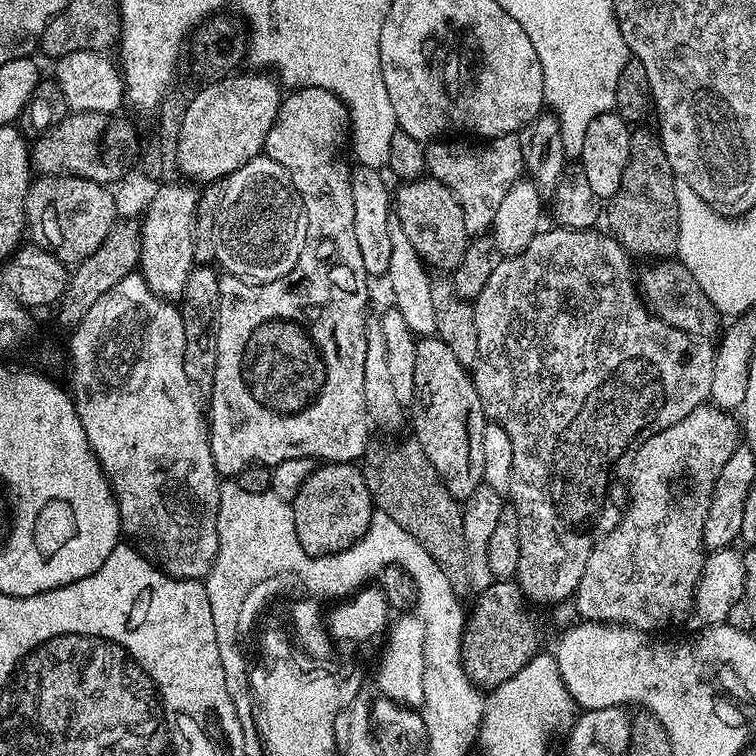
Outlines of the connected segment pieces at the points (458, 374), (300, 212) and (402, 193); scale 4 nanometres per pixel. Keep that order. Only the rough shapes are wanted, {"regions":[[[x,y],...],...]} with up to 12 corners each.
{"regions":[[[419,337],[411,435],[455,500],[484,483],[469,369]],[[255,156],[219,185],[215,263],[257,284],[306,242],[288,171]],[[430,175],[394,192],[394,218],[429,269],[450,274],[470,233]]]}

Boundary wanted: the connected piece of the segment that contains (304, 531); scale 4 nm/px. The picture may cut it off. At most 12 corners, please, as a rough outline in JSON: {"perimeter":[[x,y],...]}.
{"perimeter":[[355,463],[314,467],[290,503],[311,556],[349,548],[374,511]]}

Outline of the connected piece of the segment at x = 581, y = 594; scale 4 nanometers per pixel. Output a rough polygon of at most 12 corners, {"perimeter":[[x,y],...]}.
{"perimeter":[[708,402],[632,456],[581,621],[656,634],[696,606],[714,482],[741,447]]}

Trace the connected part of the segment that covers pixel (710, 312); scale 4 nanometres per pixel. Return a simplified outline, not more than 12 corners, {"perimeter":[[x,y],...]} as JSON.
{"perimeter":[[676,258],[638,272],[638,291],[666,323],[697,338],[722,313]]}

